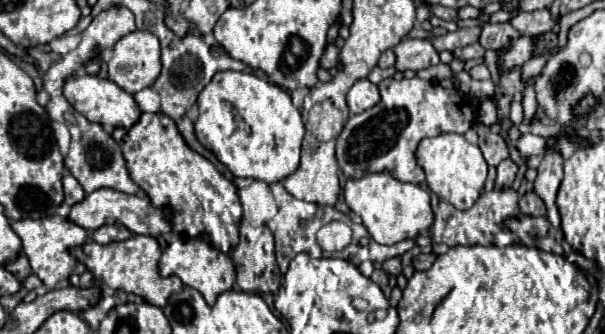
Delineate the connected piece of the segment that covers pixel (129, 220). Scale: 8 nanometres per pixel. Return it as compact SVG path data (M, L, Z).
M100 188L88 196L84 196L84 200L76 202L72 208L70 208L70 214L68 214L68 220L74 222L76 226L88 230L88 232L94 232L96 228L104 226L104 224L122 224L126 226L130 232L134 234L144 234L144 236L158 236L162 232L168 232L170 226L168 226L168 220L166 216L170 214L170 210L158 210L152 206L150 198L144 196L144 194L138 194L138 196L130 196L130 194L124 194L124 192L118 192L118 190L110 190L110 188Z

